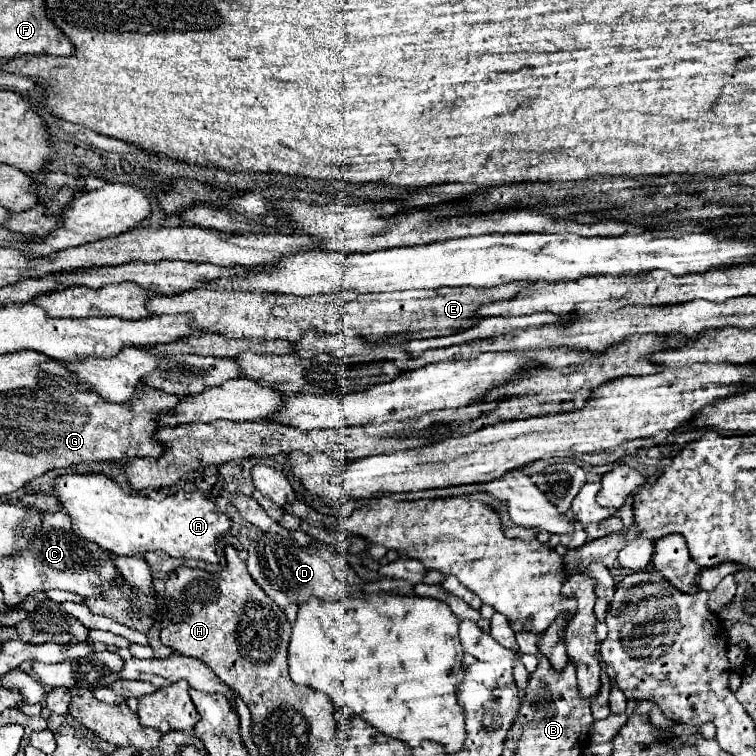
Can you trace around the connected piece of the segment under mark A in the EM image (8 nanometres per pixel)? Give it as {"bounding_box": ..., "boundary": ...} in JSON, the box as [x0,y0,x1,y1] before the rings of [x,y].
{"bounding_box":[53,474,231,564],"boundary":[[[61,474],[53,482],[53,496],[71,516],[75,534],[119,556],[143,556],[151,550],[163,550],[173,558],[195,558],[219,564],[215,544],[231,526],[229,518],[201,492],[189,494],[179,490],[157,502],[147,496],[127,494],[105,474]]]}

